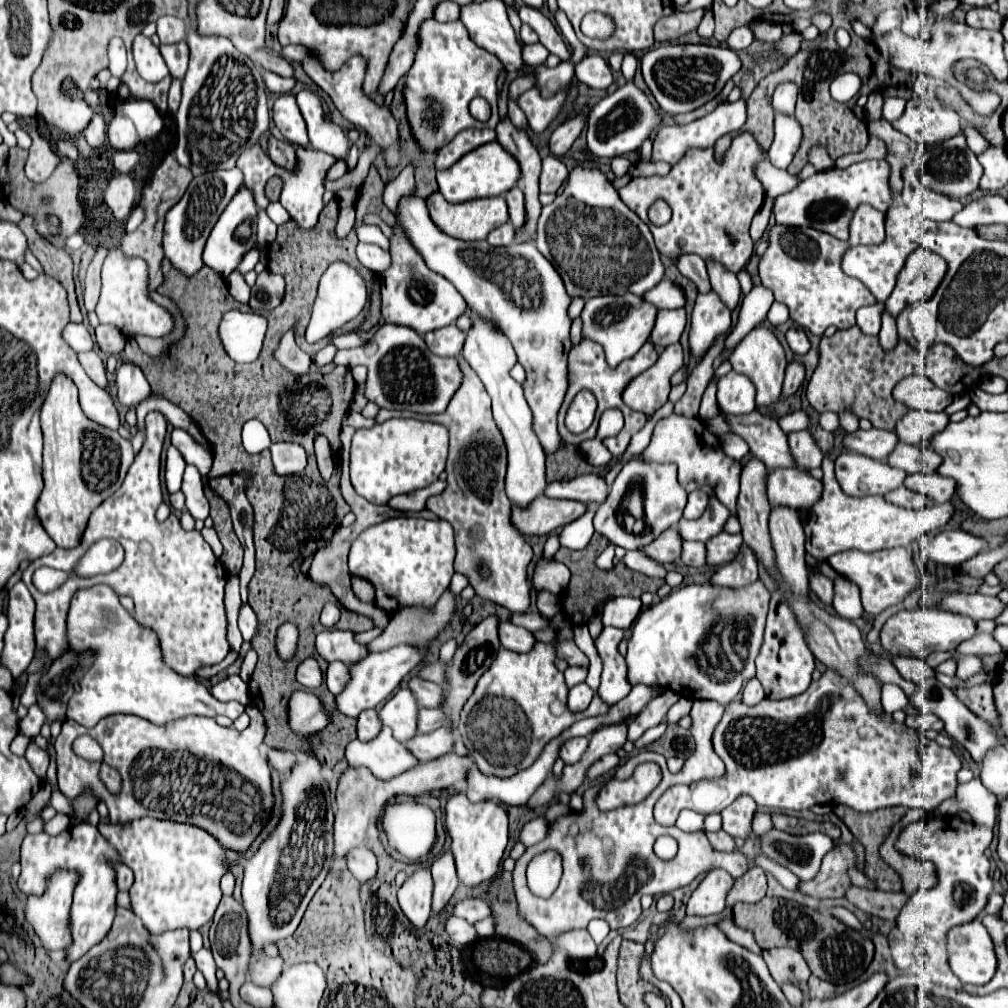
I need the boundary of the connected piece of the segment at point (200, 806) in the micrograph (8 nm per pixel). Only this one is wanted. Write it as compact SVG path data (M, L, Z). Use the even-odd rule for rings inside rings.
M254 711L250 717L250 725L244 731L236 731L234 727L220 727L210 717L184 717L170 721L166 725L154 725L138 715L110 715L98 721L96 727L86 729L72 719L62 723L62 731L54 741L56 749L56 769L58 769L58 787L68 799L76 799L90 791L100 803L106 803L110 813L110 823L126 823L140 817L156 817L156 819L172 819L180 823L194 823L216 835L222 847L234 851L246 851L256 835L262 831L272 811L272 783L270 783L270 765L266 755L262 755L260 745L264 741L266 727L264 717ZM78 735L92 735L104 749L104 763L118 769L122 775L122 793L110 795L100 779L98 779L98 761L86 761L74 757L72 741Z

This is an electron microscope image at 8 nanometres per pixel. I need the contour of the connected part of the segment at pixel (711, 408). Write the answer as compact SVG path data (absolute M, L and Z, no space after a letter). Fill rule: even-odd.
M712 377L706 391L704 391L704 397L702 397L702 403L700 403L700 419L710 419L710 417L716 417L718 415L718 403L716 403L716 383L718 379Z

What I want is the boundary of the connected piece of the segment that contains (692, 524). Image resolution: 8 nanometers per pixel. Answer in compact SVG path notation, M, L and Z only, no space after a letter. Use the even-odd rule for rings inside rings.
M714 491L710 493L710 499L708 499L708 507L704 511L702 517L694 519L694 521L686 521L686 519L680 519L676 529L680 533L680 537L684 541L708 541L712 535L718 535L728 519L728 509L718 501Z

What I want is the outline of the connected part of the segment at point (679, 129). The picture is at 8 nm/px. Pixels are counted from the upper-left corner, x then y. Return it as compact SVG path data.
M736 101L736 103L720 103L716 107L716 111L708 113L706 117L698 119L698 121L692 121L688 125L662 125L656 135L654 135L654 147L652 147L652 157L650 161L656 163L656 161L666 161L670 165L676 165L688 149L706 149L706 147L714 147L714 143L722 137L722 135L728 135L732 133L734 129L740 129L746 121L746 107L744 107L746 101Z

